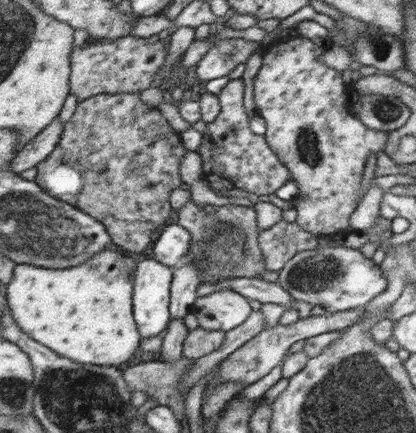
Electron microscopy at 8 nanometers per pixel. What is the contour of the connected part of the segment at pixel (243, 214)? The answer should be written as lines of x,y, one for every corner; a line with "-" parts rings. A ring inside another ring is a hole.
189,200
176,210
174,223
184,227
192,236
192,249
185,253
184,260
196,263
201,283
218,284
221,279
238,277
259,278
257,274
266,270
265,257
257,242
259,229
253,207
226,204
207,213

